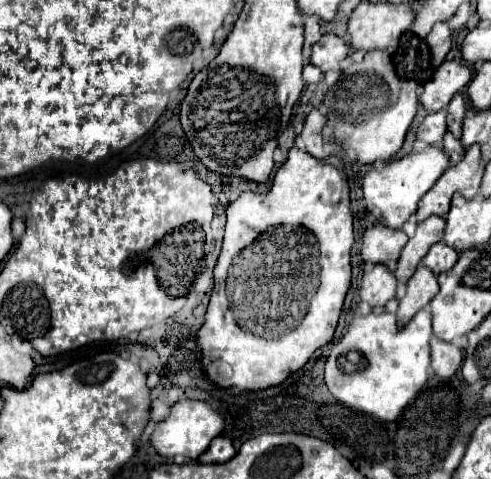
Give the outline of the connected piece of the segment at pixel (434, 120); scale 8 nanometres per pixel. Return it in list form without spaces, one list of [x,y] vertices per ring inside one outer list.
[[[445,111],[429,113],[429,115],[425,117],[425,121],[417,127],[417,143],[419,143],[419,145],[425,143],[425,145],[441,147],[443,135],[445,135],[445,131],[447,131],[445,117],[447,117]]]

